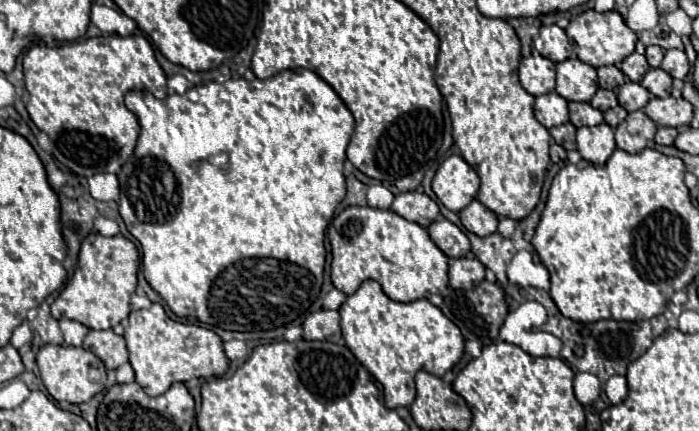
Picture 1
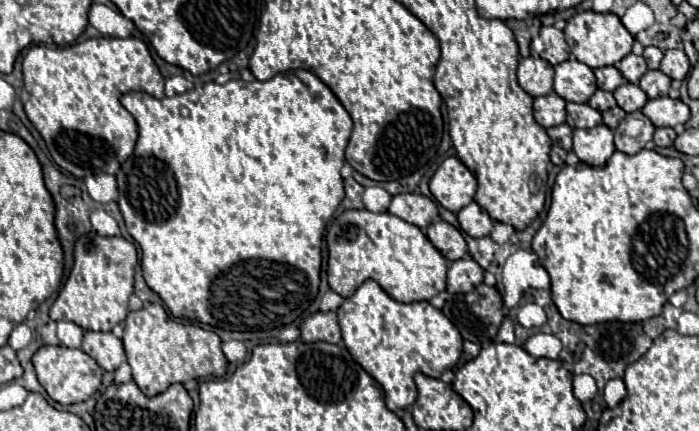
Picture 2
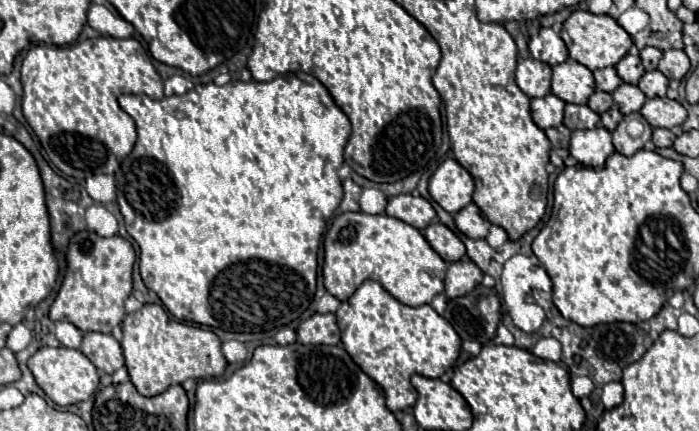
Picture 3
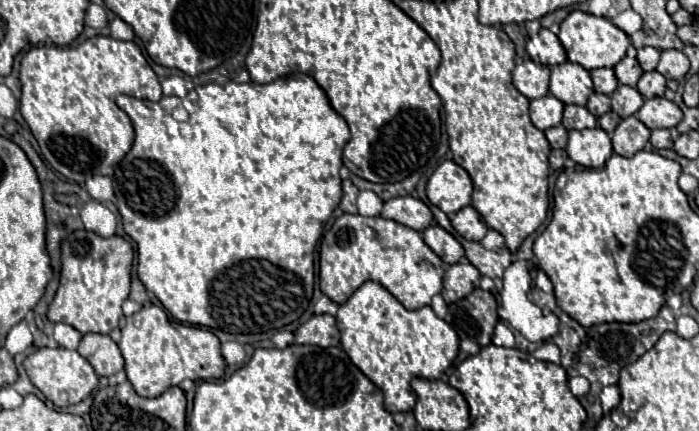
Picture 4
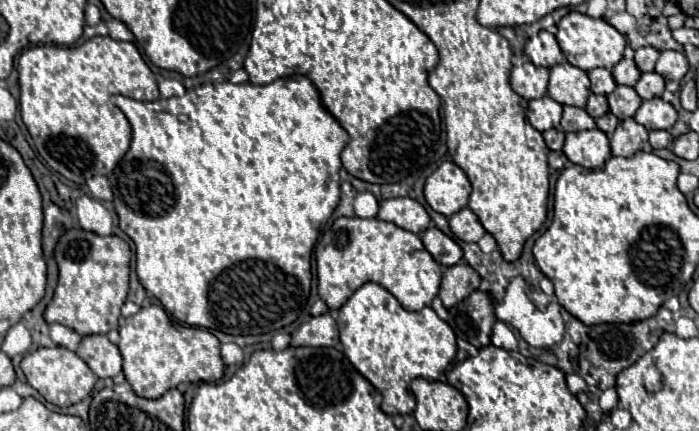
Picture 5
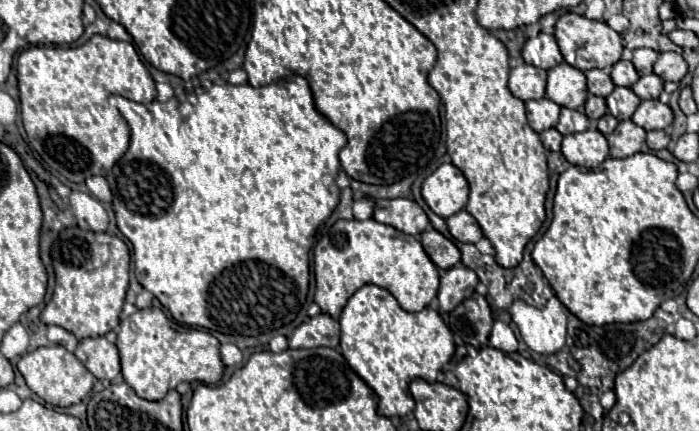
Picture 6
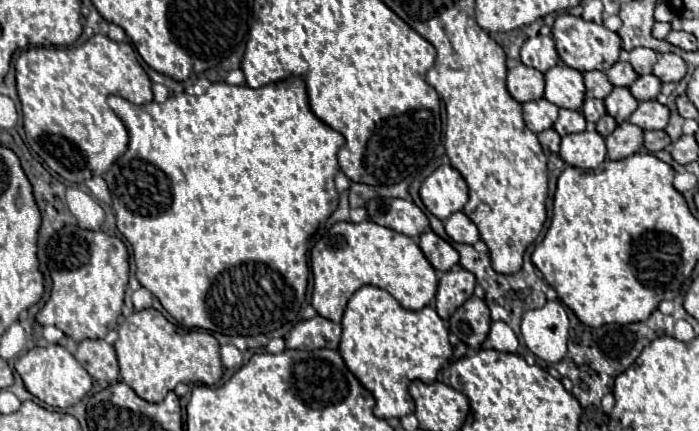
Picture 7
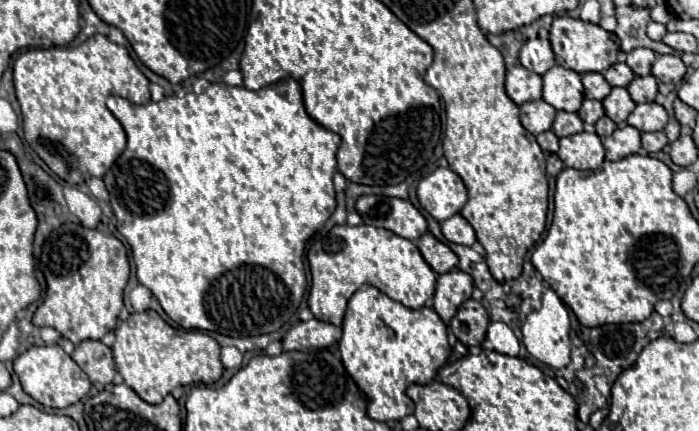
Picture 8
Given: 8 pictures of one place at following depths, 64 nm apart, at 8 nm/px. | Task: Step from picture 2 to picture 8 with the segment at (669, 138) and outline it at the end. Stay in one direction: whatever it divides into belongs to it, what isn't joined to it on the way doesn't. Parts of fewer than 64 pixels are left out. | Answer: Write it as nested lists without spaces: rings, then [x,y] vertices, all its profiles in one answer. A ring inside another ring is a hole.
[[[646,132],[646,134],[642,134],[642,148],[650,154],[664,150],[666,144],[668,144],[668,138],[666,138],[664,132]]]

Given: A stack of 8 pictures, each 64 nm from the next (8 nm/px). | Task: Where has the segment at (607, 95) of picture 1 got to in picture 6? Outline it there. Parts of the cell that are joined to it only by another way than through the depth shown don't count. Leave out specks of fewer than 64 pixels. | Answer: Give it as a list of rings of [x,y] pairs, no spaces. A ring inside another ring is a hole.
[[[588,96],[588,100],[586,100],[586,116],[596,122],[604,114],[606,114],[606,100],[598,98],[598,96]]]

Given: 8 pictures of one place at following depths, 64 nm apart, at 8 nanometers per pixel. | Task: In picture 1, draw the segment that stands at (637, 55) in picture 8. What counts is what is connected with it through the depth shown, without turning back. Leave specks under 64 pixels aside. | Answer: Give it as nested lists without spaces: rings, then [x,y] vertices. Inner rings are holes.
[[[648,46],[646,48],[646,58],[648,58],[648,64],[652,68],[658,68],[660,62],[662,62],[662,58],[664,58],[664,50],[660,46]]]

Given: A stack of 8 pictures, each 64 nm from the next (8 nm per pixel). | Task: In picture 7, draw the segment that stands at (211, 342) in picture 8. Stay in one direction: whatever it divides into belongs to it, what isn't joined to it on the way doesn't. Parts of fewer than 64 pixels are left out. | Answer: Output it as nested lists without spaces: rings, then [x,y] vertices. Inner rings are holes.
[[[154,308],[124,318],[114,348],[122,380],[148,402],[162,402],[166,392],[174,390],[180,382],[212,386],[222,378],[224,370],[220,362],[220,344],[212,334],[174,326]]]

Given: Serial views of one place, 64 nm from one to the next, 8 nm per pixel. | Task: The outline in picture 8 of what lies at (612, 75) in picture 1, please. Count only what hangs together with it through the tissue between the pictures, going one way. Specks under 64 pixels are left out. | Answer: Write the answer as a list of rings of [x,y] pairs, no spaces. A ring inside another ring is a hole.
[[[600,72],[582,74],[582,84],[586,88],[586,96],[594,98],[594,100],[604,100],[612,90],[612,86],[604,80],[604,76]]]

